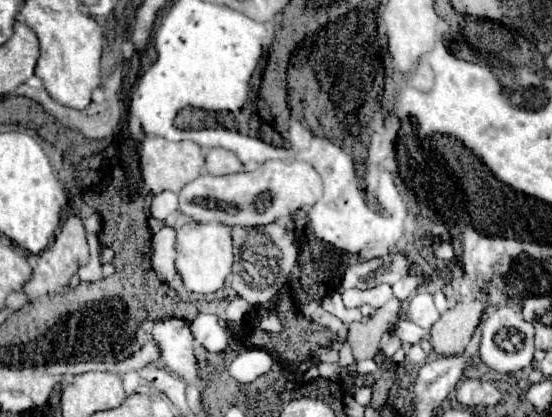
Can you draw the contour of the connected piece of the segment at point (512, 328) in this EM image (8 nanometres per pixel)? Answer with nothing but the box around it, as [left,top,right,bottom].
[480,306,536,374]

